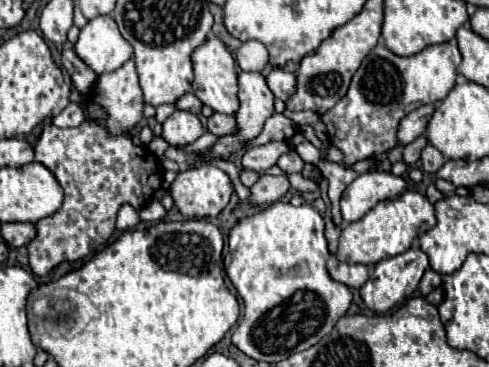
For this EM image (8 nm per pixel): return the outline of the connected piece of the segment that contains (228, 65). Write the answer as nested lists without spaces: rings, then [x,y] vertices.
[[[209,36],[203,46],[199,46],[193,54],[193,70],[195,70],[195,80],[193,80],[193,94],[205,104],[211,106],[215,112],[221,114],[235,114],[239,110],[239,98],[237,98],[237,70],[235,70],[235,58],[233,54],[225,48],[225,44]]]

